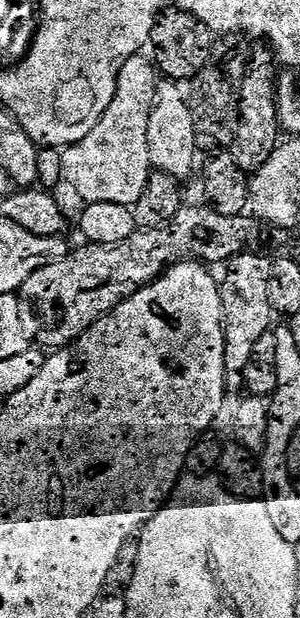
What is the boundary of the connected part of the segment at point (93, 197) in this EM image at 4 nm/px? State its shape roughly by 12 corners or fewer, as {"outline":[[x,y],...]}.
{"outline":[[123,62],[111,104],[62,152],[84,204],[134,208],[153,176],[157,68]]}

